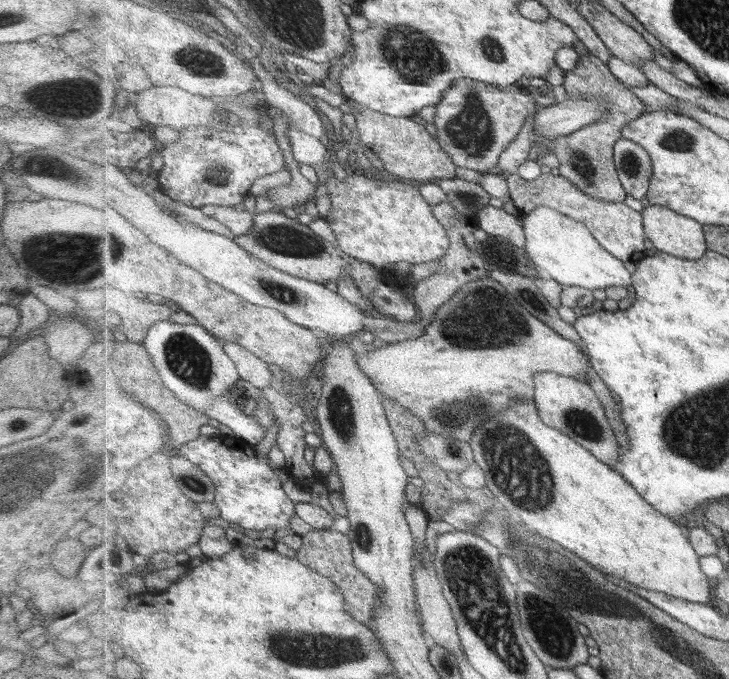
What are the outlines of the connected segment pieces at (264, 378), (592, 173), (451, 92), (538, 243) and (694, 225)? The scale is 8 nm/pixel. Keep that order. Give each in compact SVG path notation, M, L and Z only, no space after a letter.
M225 341L225 352L236 363L237 370L240 371L240 378L249 381L257 388L264 389L273 384L273 372L269 368L269 363L253 354L253 351L245 349L244 346L236 342Z
M590 52L579 58L579 64L575 69L565 72L563 87L569 99L583 99L583 97L596 100L607 99L609 110L601 120L595 121L595 124L589 124L571 135L547 139L535 134L539 140L539 142L535 140L535 147L545 153L552 153L559 159L560 175L592 198L604 202L624 203L628 193L622 186L620 175L616 170L614 148L615 144L623 138L621 130L647 112L646 104L624 82L621 82L617 75L613 74L609 65Z
M461 78L445 90L443 100L436 106L437 138L457 166L485 174L497 166L501 154L517 139L527 119L539 108L525 86L501 88L473 78Z
M539 206L530 214L520 214L520 220L527 240L524 251L535 265L538 278L552 279L563 286L581 286L589 290L633 285L628 266L605 250L585 223L577 222L547 206Z
M649 205L642 211L644 228L657 251L699 260L708 253L705 225L668 207Z

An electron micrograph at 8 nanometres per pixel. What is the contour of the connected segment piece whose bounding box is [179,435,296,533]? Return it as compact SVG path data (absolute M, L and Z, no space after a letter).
M199 436L184 444L181 456L199 466L215 483L215 504L220 516L231 524L251 531L274 528L284 533L290 532L289 518L296 514L296 504L285 494L281 480L275 470L255 452L255 447L236 436Z

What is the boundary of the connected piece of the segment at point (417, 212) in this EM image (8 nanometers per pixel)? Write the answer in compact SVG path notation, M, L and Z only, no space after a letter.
M349 173L344 182L337 178L327 179L322 189L331 199L331 208L324 220L334 230L337 243L348 256L363 263L369 263L379 269L389 264L402 262L403 264L421 264L443 259L451 247L448 230L439 223L436 215L420 192L406 182L387 182L384 176L363 173L361 175Z

